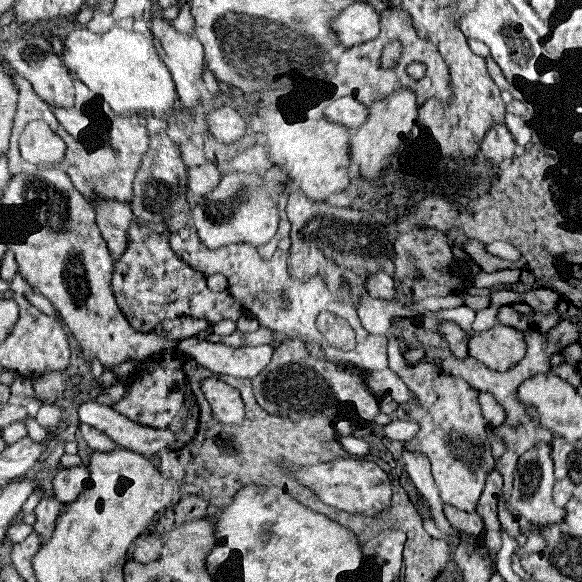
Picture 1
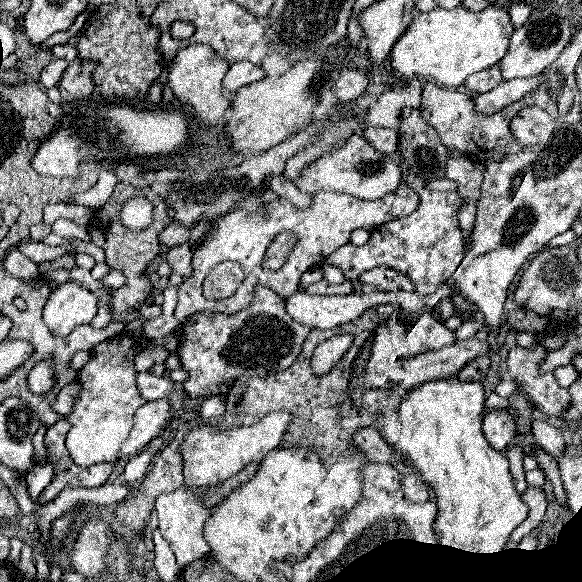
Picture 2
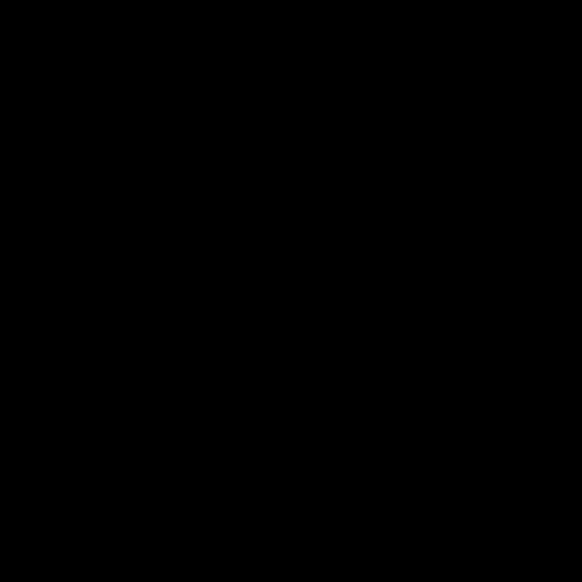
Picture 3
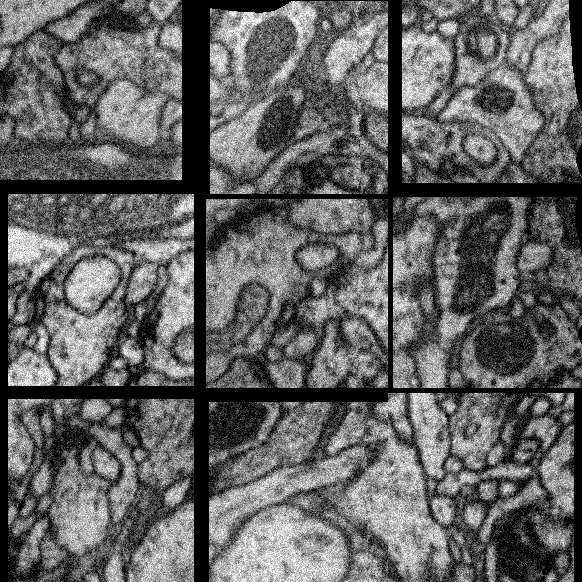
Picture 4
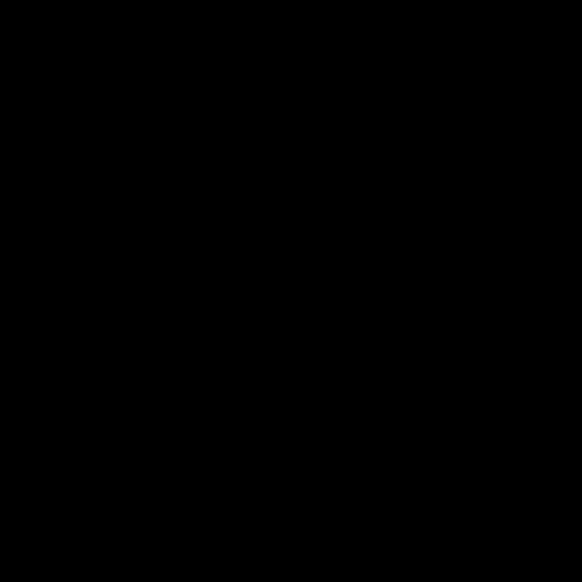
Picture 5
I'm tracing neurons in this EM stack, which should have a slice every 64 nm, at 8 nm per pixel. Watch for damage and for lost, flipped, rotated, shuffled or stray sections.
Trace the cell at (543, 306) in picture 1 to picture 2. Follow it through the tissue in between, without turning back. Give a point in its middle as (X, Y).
(38, 253)

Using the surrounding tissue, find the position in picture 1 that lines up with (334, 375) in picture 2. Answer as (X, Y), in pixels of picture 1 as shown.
(217, 419)

